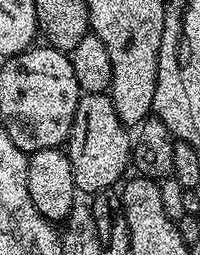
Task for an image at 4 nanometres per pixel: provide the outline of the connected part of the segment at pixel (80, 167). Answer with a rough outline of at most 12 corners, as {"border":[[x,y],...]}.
{"border":[[85,92],[66,152],[77,190],[111,190],[134,137],[111,96]]}

